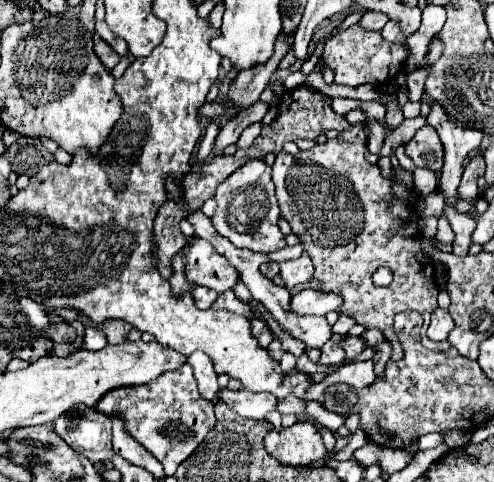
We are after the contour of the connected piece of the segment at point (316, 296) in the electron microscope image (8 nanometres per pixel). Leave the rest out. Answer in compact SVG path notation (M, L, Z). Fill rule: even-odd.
M303 290L291 298L291 310L297 314L311 314L311 316L325 316L331 310L341 308L341 296L333 292L321 290Z

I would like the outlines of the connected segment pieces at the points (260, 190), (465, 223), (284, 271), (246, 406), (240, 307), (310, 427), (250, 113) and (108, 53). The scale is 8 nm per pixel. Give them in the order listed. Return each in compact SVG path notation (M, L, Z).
M249 160L227 180L223 180L217 190L221 192L217 196L217 210L211 220L221 236L229 238L237 248L249 248L253 252L273 252L285 246L285 236L277 226L279 204L271 180L271 168L263 160Z
M453 208L445 210L445 216L449 218L453 230L455 230L455 240L453 240L453 254L465 256L469 254L471 246L471 232L475 230L475 220L471 220L467 214L455 212Z
M305 252L297 260L281 262L281 278L283 278L287 290L293 290L297 284L311 282L313 280L313 262L311 262L309 254Z
M219 390L219 400L225 402L231 410L235 410L239 416L253 418L253 420L265 420L269 412L277 410L277 400L275 396L269 396L265 392L261 394L251 394L245 390Z
M233 292L221 294L221 296L215 300L213 308L223 308L223 310L229 310L229 312L233 312L233 314L241 314L241 316L245 316L245 318L251 318L251 316L253 316L251 306L249 306L249 304L243 304Z
M297 422L265 436L265 450L287 466L309 466L325 458L323 438L313 422Z
M257 102L257 104L253 104L251 108L239 112L235 118L231 118L225 126L219 128L219 134L217 134L217 138L215 138L215 150L223 150L223 148L227 148L229 144L235 144L235 142L239 140L241 132L243 132L249 124L259 122L259 120L265 116L265 112L267 112L267 106L259 108L259 102Z
M93 34L93 44L95 44L95 54L105 68L113 68L121 60L119 54L105 40L101 40L97 34Z

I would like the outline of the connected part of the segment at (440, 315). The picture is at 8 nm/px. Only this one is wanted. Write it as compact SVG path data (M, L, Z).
M435 308L431 314L431 324L427 330L429 340L447 340L447 334L453 330L453 318L445 308Z

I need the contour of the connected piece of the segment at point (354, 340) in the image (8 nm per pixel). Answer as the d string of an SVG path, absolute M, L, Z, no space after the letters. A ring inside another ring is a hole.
M347 336L345 340L343 340L343 350L345 350L345 356L347 358L355 358L357 354L361 354L363 350L365 350L365 346L367 346L367 342L361 338L361 336Z

